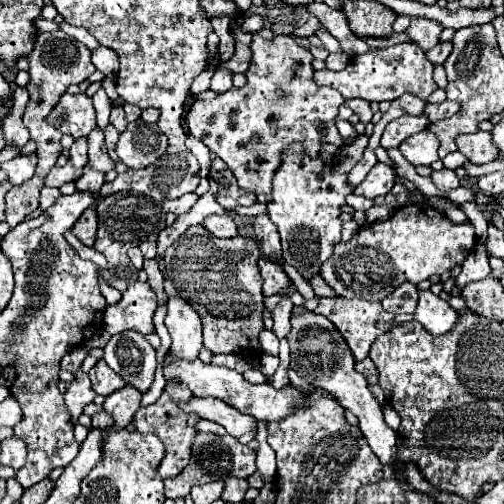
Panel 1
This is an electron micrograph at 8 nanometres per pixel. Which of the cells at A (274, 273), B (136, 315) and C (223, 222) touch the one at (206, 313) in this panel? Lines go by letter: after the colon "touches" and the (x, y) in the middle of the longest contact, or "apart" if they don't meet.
A: touches (261, 277)
B: apart
C: touches (216, 235)

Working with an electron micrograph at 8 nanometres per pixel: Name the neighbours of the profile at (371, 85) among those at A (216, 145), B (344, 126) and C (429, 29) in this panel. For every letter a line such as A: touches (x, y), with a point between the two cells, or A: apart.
A: touches (327, 86)
B: apart
C: touches (417, 45)

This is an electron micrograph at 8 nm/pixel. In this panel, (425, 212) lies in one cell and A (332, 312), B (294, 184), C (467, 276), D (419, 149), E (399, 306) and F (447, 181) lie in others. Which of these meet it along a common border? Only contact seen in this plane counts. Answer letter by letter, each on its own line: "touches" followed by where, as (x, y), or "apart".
A: touches (359, 298)
B: touches (329, 258)
C: touches (468, 255)
D: apart
E: touches (397, 287)
F: apart

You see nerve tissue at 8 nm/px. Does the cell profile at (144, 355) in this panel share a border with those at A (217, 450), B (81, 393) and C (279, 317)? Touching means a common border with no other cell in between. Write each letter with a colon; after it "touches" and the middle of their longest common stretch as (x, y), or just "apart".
A: apart
B: apart
C: apart

